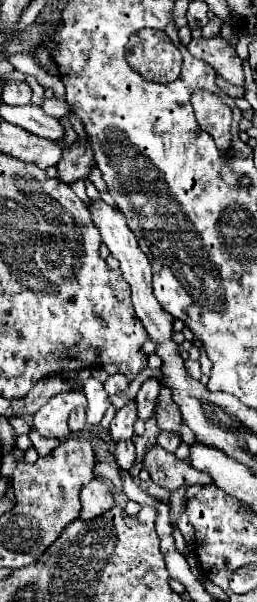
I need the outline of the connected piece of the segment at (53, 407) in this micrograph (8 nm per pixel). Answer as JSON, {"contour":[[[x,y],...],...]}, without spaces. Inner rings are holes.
{"contour":[[[69,391],[55,395],[49,399],[45,407],[41,407],[33,415],[33,425],[43,437],[55,437],[65,441],[69,437],[67,419],[75,407],[87,407],[87,397],[83,391]]]}

